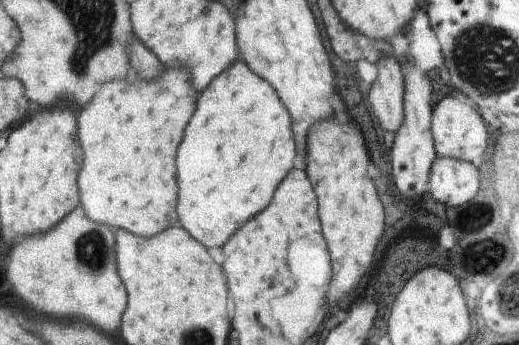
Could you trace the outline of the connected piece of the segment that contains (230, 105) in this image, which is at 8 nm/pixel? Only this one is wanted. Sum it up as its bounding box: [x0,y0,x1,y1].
[176,59,297,248]

